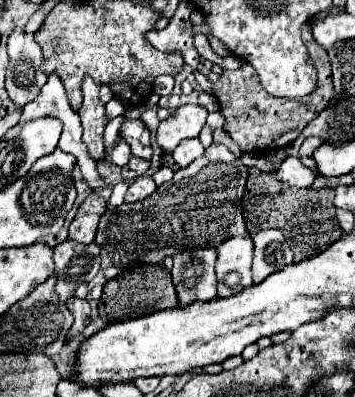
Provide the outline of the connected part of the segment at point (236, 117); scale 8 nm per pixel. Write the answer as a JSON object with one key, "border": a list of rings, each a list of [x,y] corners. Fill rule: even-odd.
{"border":[[[306,22],[302,26],[302,40],[306,40],[310,58],[314,60],[314,64],[318,68],[318,88],[316,88],[316,92],[312,92],[310,96],[304,96],[302,100],[280,100],[280,98],[270,96],[262,88],[258,74],[250,64],[242,64],[242,68],[238,68],[238,70],[224,70],[216,84],[208,82],[208,78],[204,78],[204,74],[196,72],[196,80],[202,86],[202,90],[208,94],[216,94],[220,112],[226,118],[224,130],[242,148],[242,152],[264,154],[266,150],[276,150],[276,148],[288,146],[288,142],[294,142],[298,138],[298,134],[302,132],[302,128],[306,128],[306,124],[312,118],[316,118],[324,108],[328,108],[328,104],[332,102],[334,86],[330,80],[330,60],[328,60],[326,50],[312,38],[310,22]]]}

